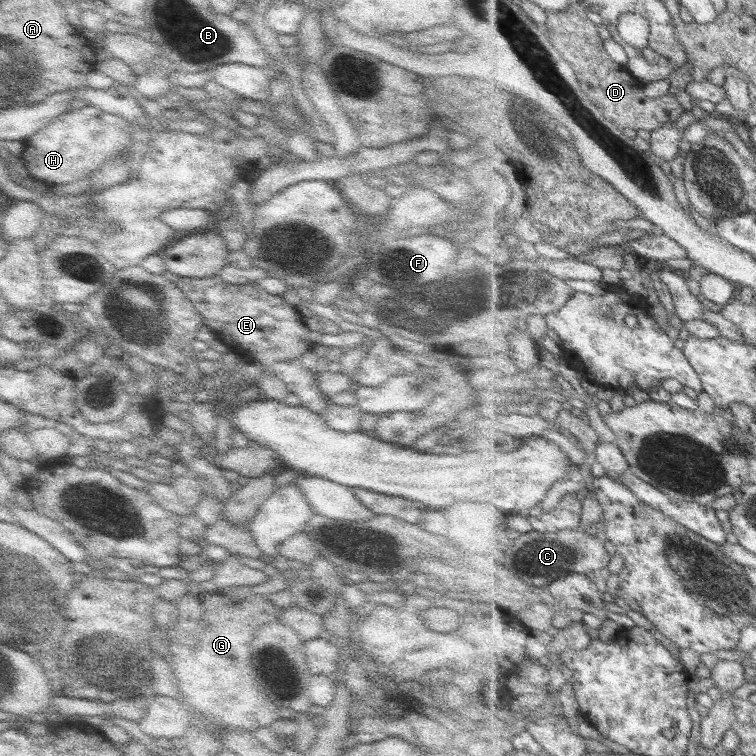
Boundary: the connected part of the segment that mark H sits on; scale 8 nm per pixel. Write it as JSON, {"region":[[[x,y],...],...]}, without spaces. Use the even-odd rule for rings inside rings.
{"region":[[[87,105],[82,110],[58,116],[49,126],[32,135],[24,142],[20,158],[38,182],[44,182],[49,187],[70,184],[90,176],[108,158],[122,152],[122,148],[130,148],[130,130],[130,124],[120,116],[112,116],[100,108]]]}

